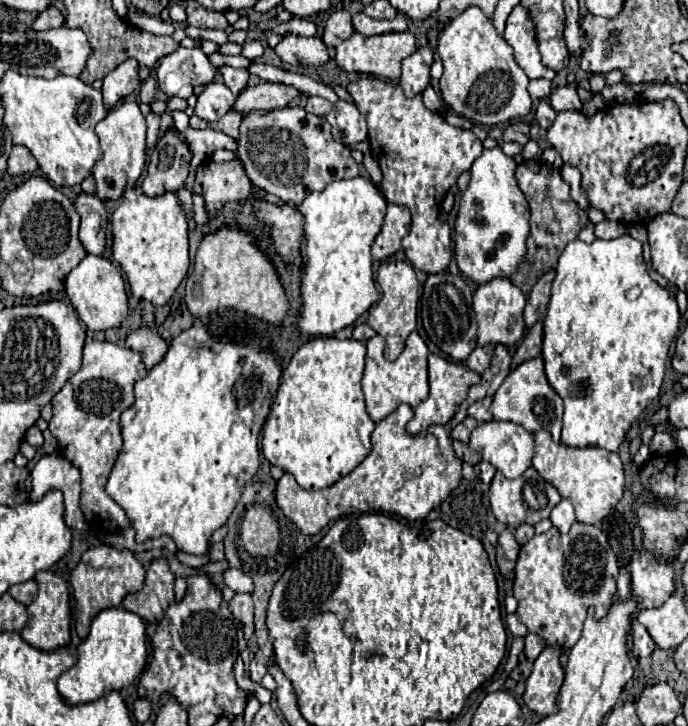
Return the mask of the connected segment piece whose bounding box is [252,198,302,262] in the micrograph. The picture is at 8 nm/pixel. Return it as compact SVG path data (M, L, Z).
M258 198L258 202L252 200L252 204L258 208L258 218L272 224L272 240L278 254L284 256L286 262L296 262L302 240L302 214L290 204L278 206L264 198Z

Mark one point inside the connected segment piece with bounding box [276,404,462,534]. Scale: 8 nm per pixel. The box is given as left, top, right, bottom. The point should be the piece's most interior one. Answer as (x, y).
(407, 475)

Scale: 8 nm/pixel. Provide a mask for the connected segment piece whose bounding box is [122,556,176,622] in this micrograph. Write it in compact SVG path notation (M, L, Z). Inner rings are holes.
M160 556L150 562L144 588L136 594L128 594L122 606L136 612L146 622L160 622L168 604L174 602L174 580L176 576L172 574L168 560Z

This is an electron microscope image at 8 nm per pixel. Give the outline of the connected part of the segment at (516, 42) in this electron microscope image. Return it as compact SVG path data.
M516 6L508 20L506 20L506 30L504 30L504 40L514 48L514 58L516 64L526 72L530 80L536 78L546 78L552 80L556 76L554 70L546 68L540 60L538 52L538 42L536 42L536 30L534 24L526 12L524 6Z

